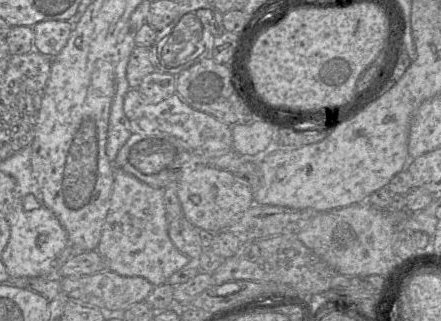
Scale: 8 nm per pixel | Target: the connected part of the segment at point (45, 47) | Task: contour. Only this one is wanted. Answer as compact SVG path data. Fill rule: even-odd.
M44 21L34 25L34 50L54 58L65 47L73 27L70 21Z

